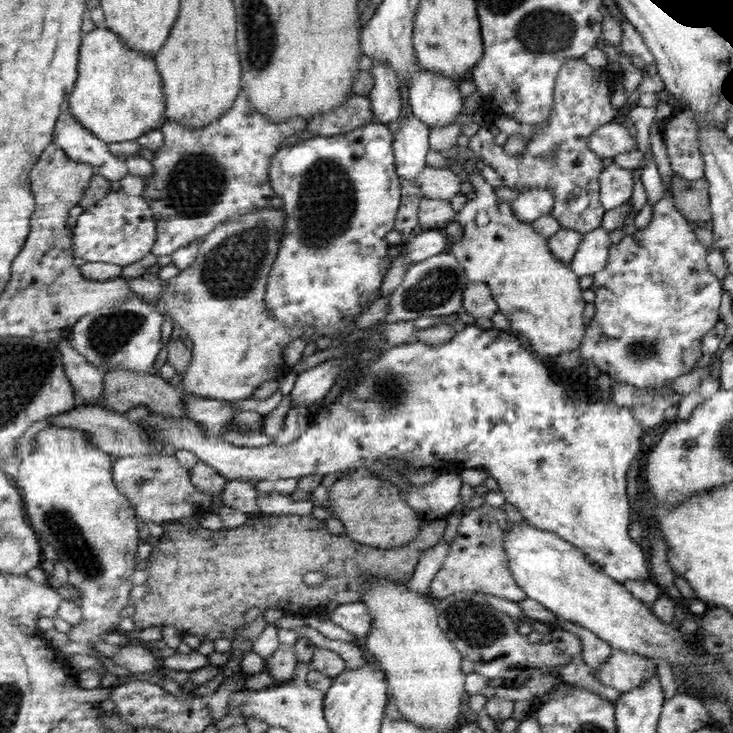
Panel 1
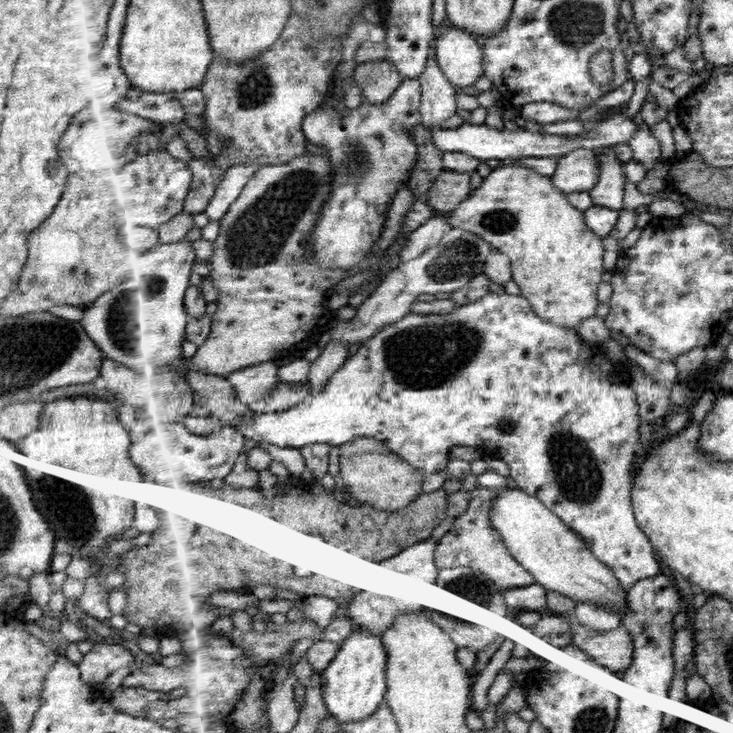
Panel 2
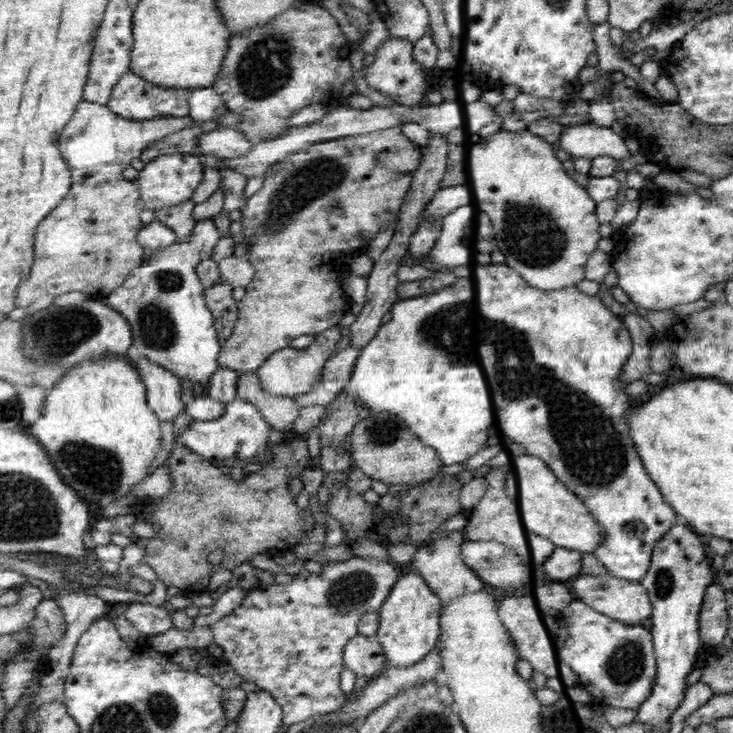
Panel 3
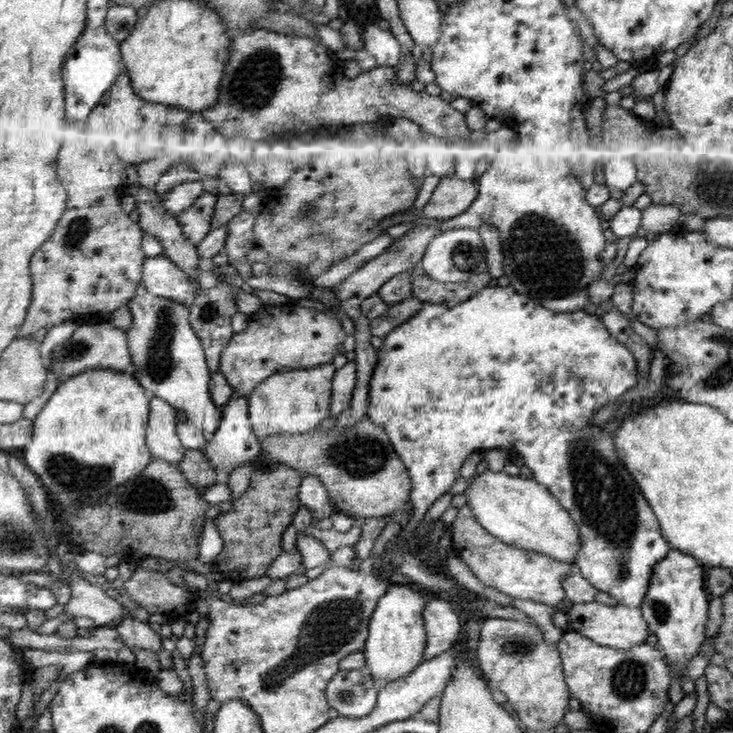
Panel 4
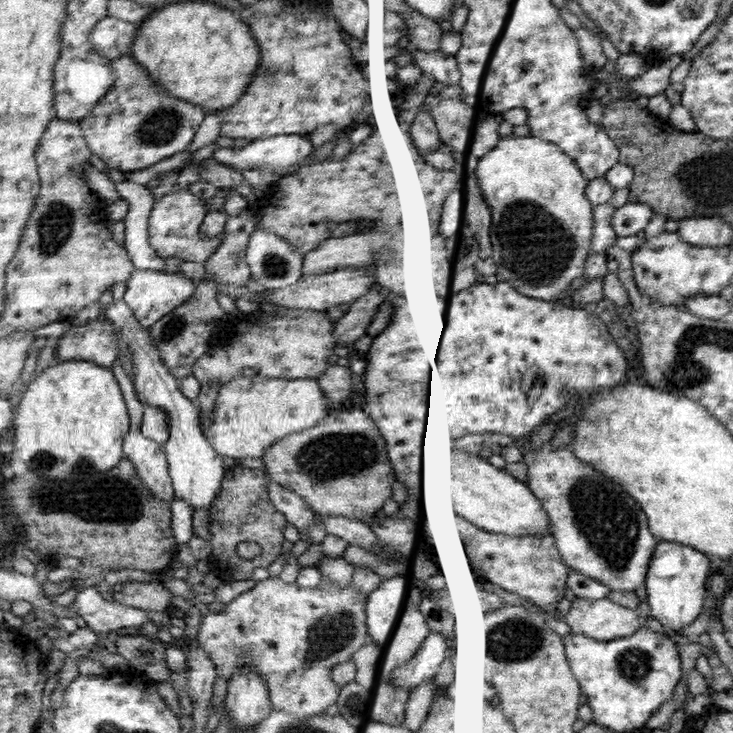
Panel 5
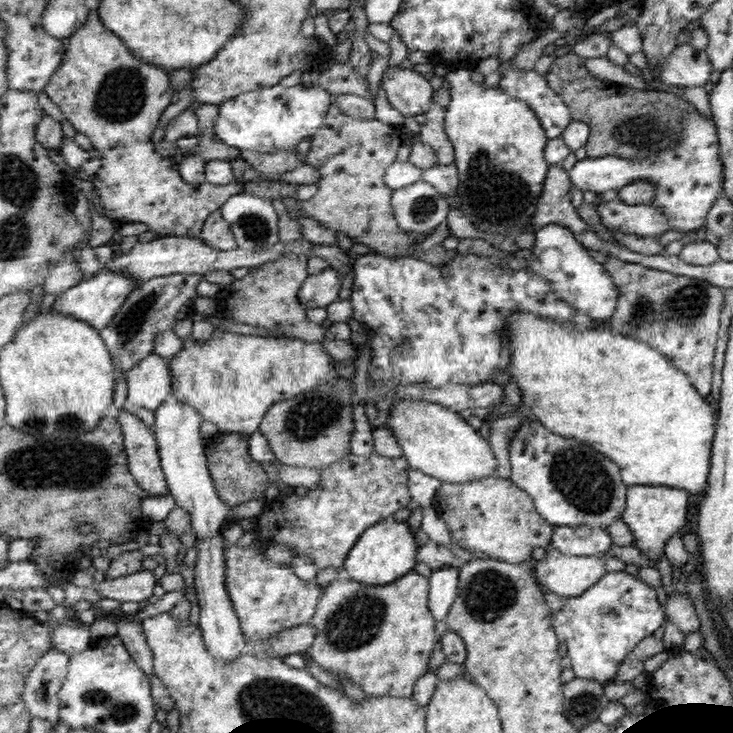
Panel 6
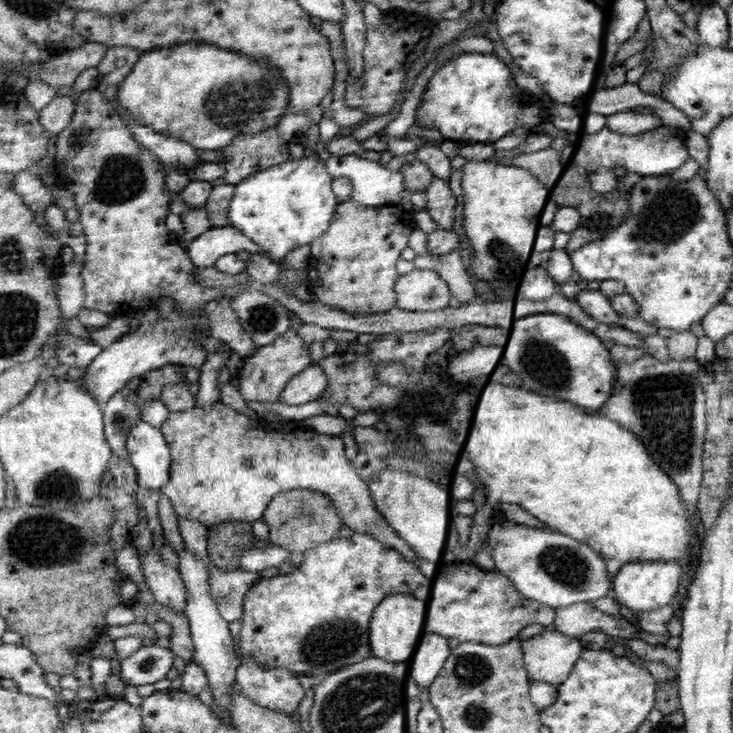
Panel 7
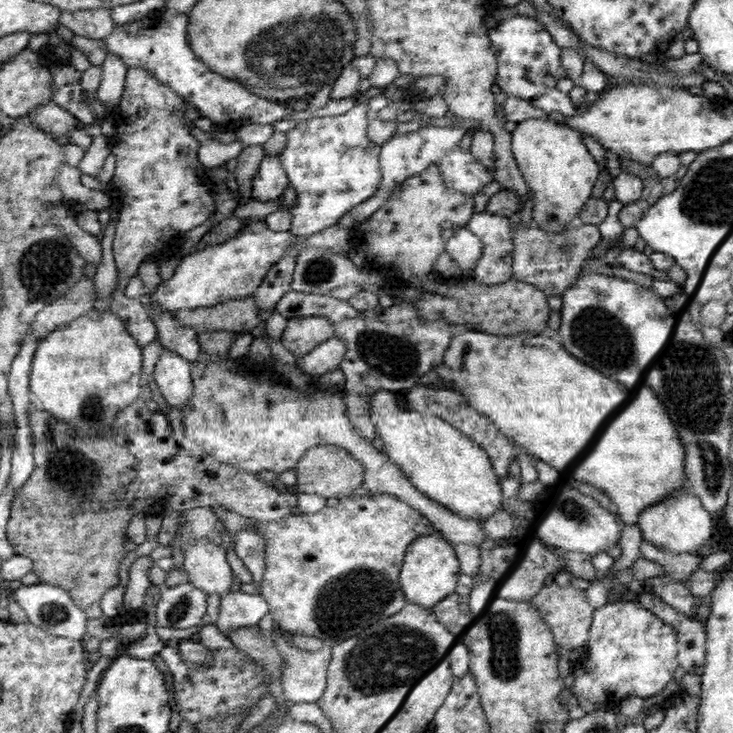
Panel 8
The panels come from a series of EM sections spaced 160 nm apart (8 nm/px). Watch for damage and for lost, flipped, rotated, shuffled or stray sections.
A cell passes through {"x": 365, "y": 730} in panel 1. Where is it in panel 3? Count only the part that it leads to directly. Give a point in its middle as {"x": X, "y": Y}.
{"x": 408, "y": 629}

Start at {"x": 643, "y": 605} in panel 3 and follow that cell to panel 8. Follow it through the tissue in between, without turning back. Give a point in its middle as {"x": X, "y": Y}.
{"x": 565, "y": 612}

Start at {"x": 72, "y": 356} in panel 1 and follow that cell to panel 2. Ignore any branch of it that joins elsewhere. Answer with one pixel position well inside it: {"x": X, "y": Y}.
{"x": 131, "y": 389}

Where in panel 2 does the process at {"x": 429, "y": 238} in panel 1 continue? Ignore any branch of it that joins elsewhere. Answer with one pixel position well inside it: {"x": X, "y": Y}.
{"x": 427, "y": 237}

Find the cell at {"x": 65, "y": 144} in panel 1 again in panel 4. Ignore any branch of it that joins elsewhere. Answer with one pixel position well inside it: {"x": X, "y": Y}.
{"x": 91, "y": 70}

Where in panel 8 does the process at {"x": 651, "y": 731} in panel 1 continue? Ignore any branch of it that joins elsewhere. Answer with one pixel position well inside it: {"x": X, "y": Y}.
{"x": 677, "y": 526}

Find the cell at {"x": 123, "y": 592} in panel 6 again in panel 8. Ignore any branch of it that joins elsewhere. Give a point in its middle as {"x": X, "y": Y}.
{"x": 182, "y": 606}

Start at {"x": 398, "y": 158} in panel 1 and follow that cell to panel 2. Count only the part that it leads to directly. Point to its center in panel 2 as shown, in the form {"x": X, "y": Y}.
{"x": 438, "y": 102}

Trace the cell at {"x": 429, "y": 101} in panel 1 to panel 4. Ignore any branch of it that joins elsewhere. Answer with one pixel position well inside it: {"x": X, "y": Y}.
{"x": 418, "y": 13}

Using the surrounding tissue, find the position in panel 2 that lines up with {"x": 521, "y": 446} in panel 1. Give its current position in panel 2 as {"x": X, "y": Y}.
{"x": 536, "y": 423}

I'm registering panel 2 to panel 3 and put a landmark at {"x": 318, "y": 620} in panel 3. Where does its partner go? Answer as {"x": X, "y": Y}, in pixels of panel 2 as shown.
{"x": 268, "y": 658}

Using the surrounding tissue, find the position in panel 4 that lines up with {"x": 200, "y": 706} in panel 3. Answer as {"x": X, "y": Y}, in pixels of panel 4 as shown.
{"x": 187, "y": 731}

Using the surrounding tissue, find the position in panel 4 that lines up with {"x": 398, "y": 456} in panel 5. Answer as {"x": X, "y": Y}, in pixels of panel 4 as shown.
{"x": 408, "y": 451}

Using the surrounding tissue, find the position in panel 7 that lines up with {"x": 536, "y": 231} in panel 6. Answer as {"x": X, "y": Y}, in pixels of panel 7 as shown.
{"x": 526, "y": 316}

